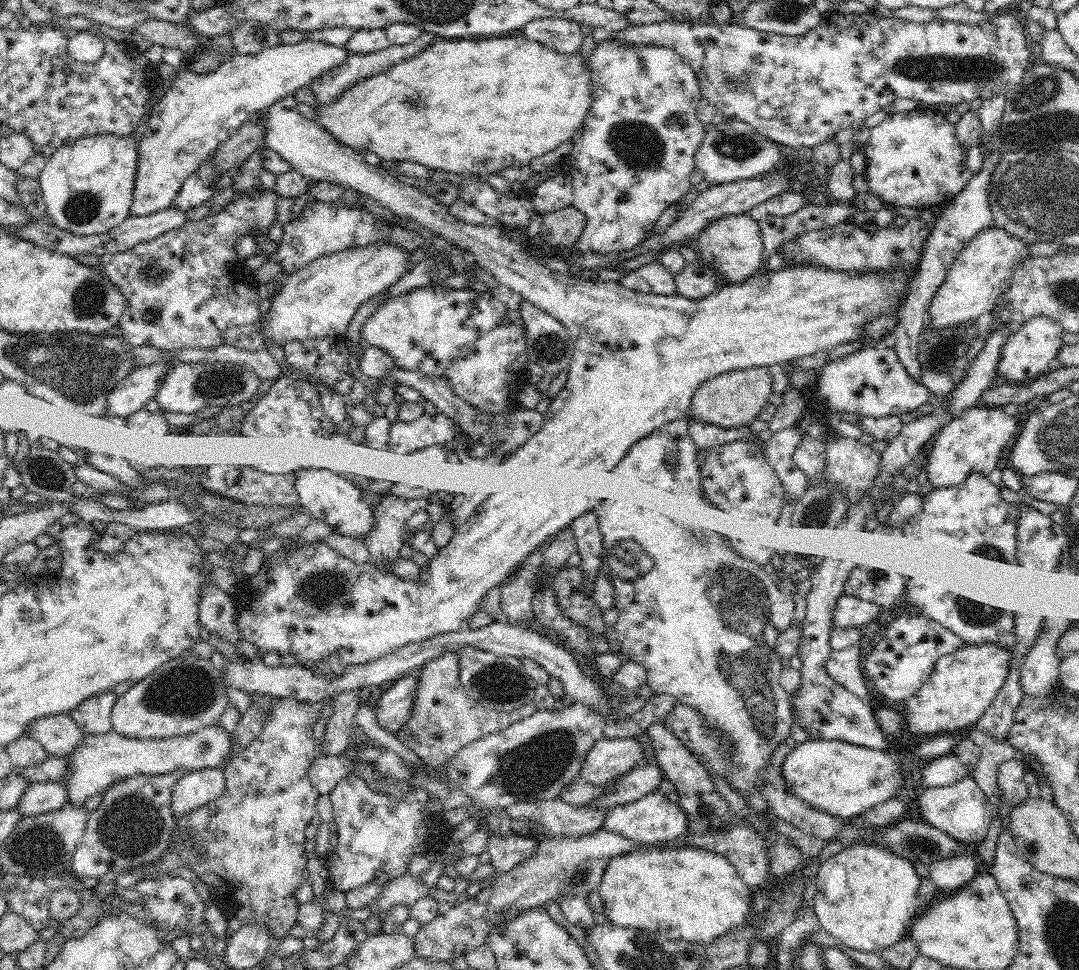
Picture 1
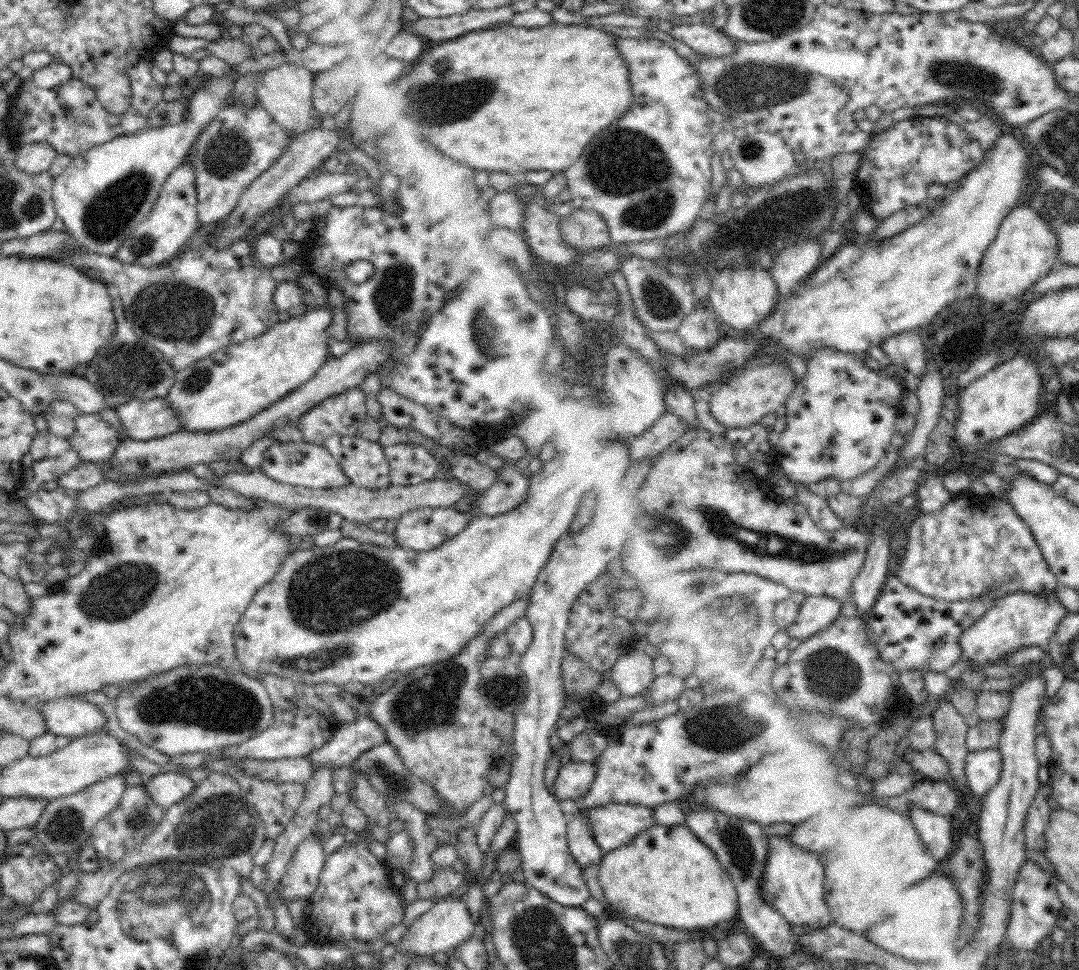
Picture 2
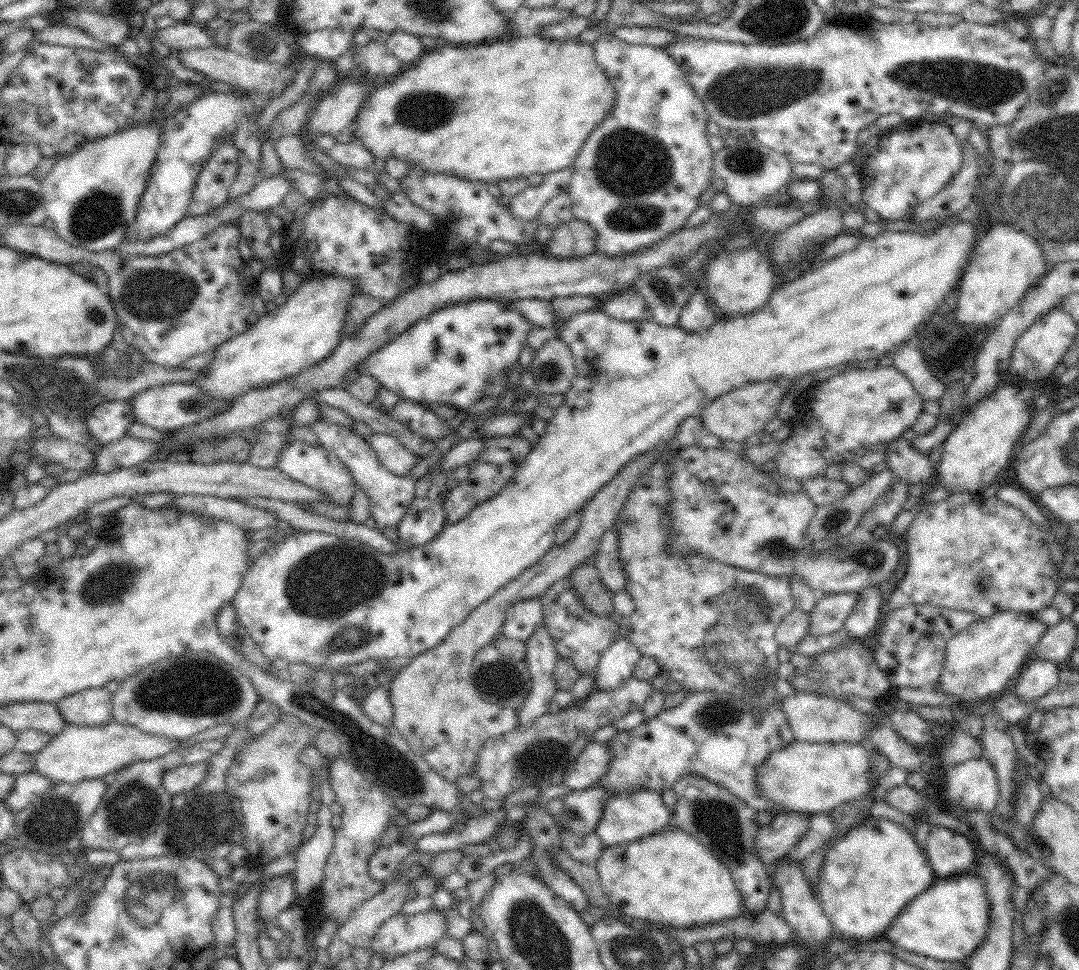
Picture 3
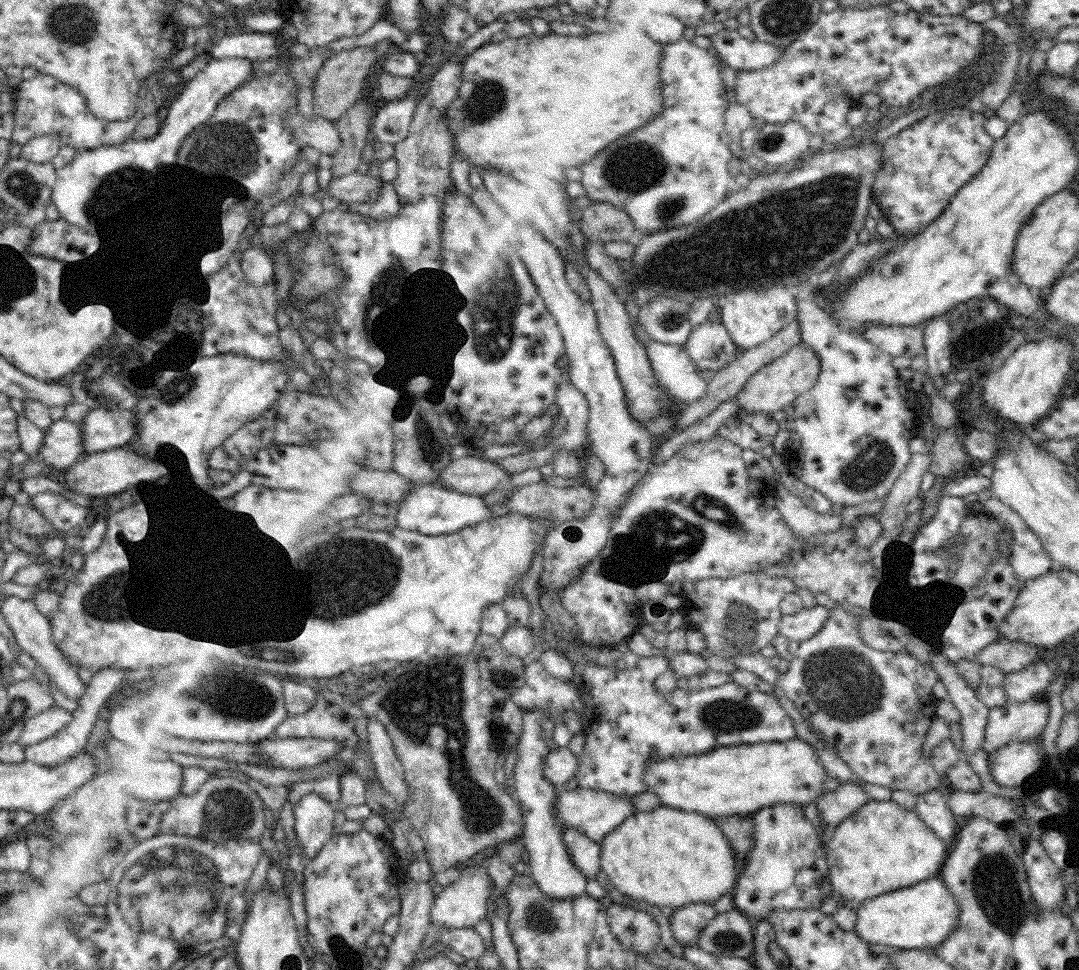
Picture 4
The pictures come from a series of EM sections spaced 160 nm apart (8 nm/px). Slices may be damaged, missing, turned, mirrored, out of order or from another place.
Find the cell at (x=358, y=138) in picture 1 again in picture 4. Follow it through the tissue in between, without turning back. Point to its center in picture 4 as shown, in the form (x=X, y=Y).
(x=546, y=109)

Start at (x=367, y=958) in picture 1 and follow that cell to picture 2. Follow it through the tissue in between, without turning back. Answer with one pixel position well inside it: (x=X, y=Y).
(x=449, y=924)

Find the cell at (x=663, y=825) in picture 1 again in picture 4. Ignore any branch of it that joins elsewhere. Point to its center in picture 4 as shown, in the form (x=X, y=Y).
(x=597, y=814)

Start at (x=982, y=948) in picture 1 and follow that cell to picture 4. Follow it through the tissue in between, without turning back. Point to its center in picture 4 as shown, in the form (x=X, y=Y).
(x=922, y=916)

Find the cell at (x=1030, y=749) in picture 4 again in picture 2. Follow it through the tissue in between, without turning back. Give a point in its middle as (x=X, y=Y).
(x=984, y=769)

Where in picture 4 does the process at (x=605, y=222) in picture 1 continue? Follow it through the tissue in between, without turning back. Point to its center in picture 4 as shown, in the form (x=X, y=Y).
(x=671, y=174)

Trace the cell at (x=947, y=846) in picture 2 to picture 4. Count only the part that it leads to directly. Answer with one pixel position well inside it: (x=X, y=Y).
(x=933, y=807)

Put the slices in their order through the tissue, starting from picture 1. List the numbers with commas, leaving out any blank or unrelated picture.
1, 3, 2, 4

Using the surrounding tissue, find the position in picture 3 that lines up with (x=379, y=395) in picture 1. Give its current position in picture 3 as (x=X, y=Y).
(x=377, y=409)

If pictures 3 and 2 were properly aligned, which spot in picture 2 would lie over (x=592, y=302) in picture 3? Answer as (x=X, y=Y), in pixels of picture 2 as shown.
(x=588, y=295)

